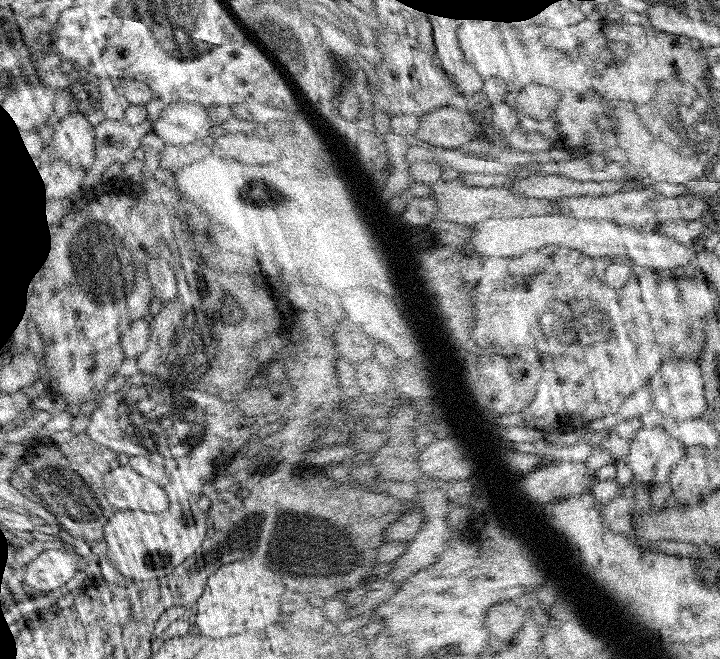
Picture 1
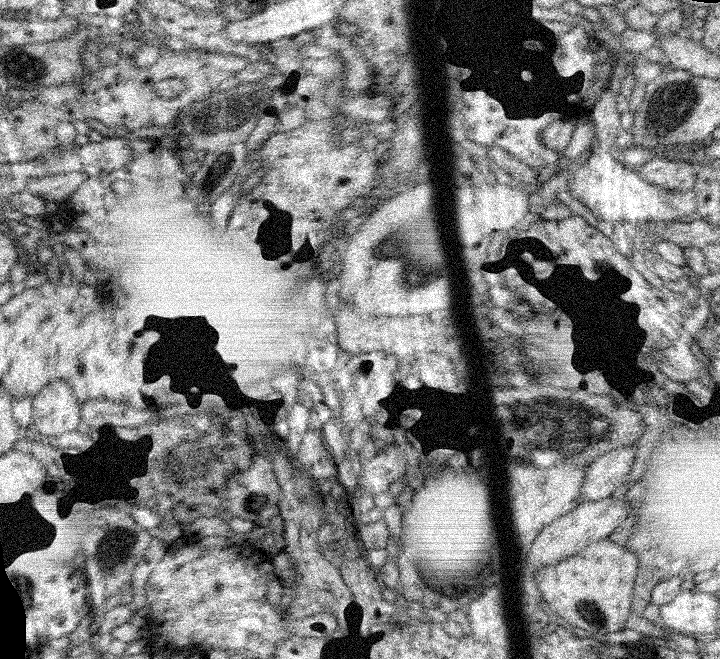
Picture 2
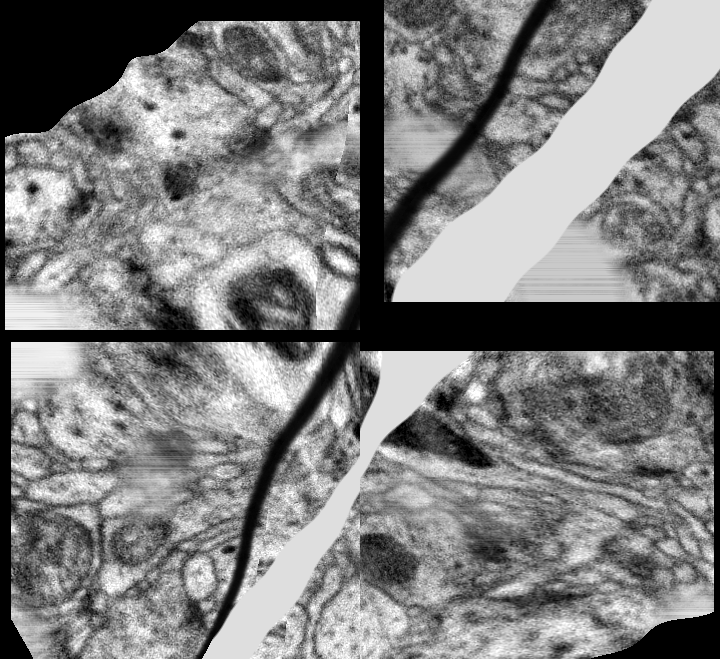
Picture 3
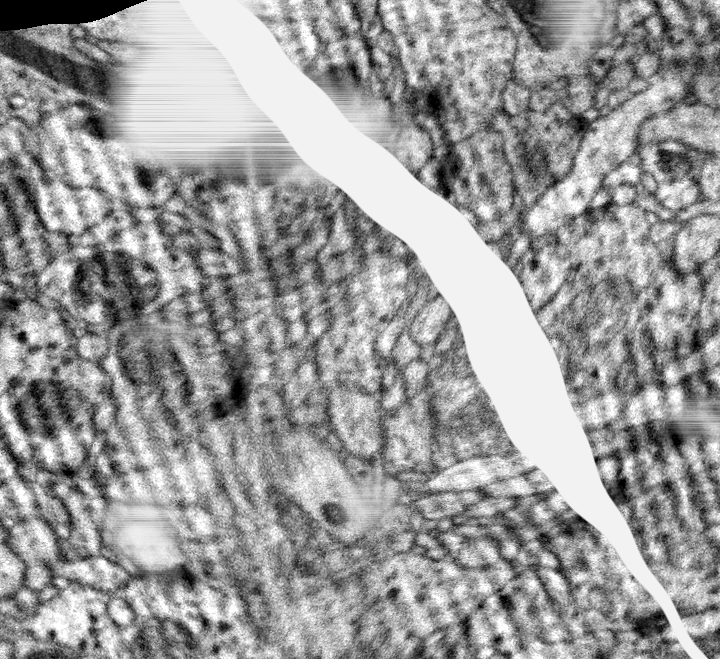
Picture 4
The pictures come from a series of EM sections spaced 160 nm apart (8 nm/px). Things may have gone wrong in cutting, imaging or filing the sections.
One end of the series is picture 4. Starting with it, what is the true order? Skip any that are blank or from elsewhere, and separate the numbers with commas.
4, 1, 2, 3

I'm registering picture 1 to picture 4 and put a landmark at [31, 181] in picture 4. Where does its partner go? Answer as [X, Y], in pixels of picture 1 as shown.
[103, 510]

